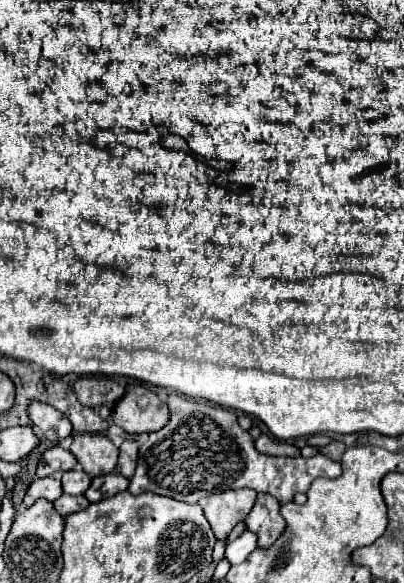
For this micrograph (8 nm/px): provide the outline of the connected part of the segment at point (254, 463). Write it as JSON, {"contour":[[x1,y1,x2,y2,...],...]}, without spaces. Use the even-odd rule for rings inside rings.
{"contour":[[175,392,167,396,167,406,169,424,151,432,149,440,139,448,137,470,129,484,131,494,151,490,175,500,199,502,215,490,253,488,255,492,269,492,285,504,291,502,297,492,307,492,315,478,337,478,341,474,341,464,323,454,311,458,259,454,251,434,237,424,237,416,227,408,211,406,201,400,189,400]]}

